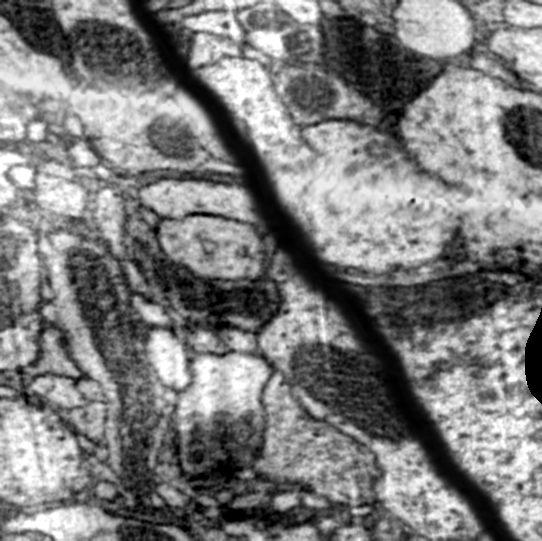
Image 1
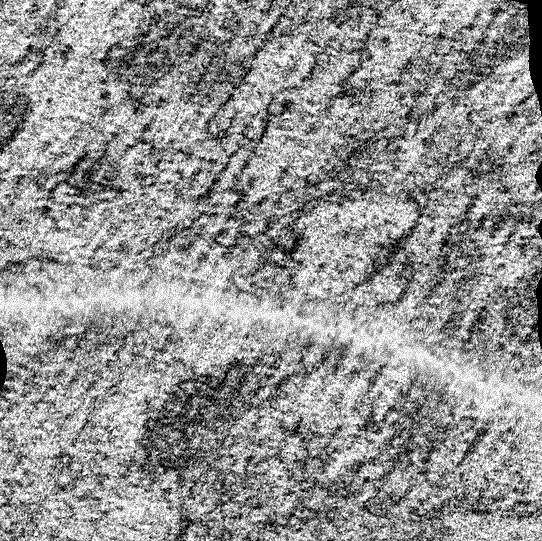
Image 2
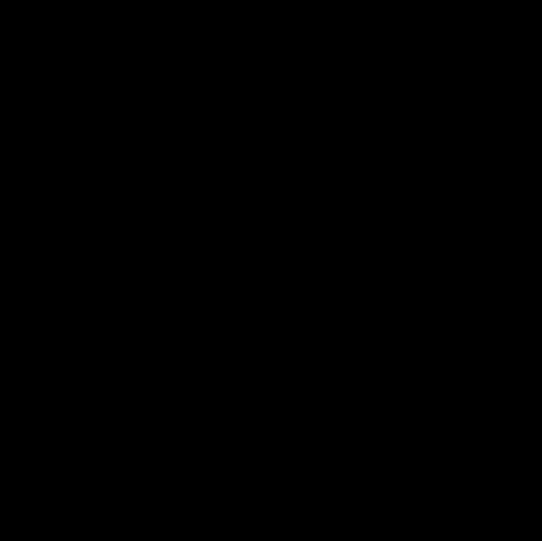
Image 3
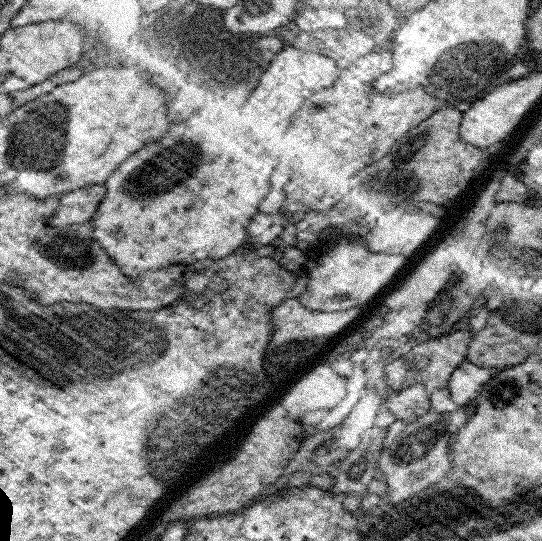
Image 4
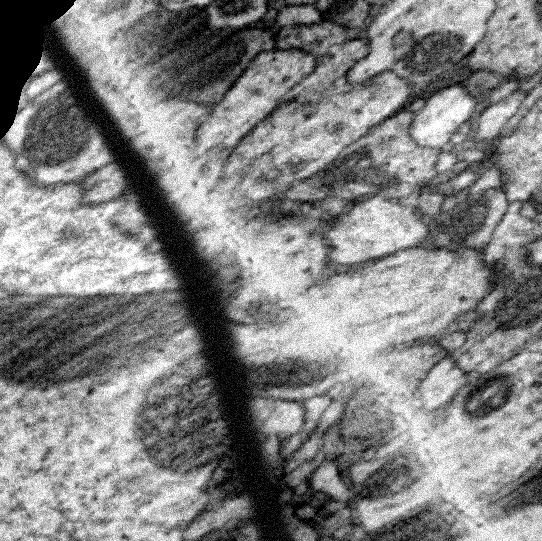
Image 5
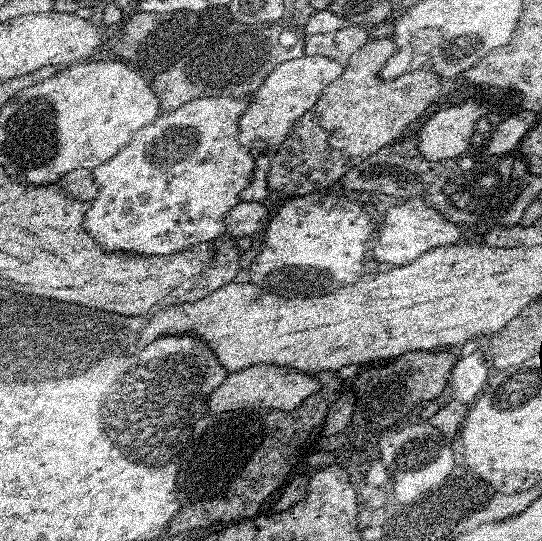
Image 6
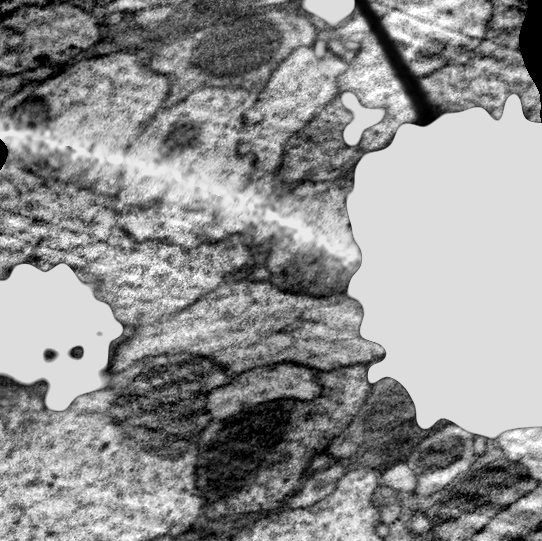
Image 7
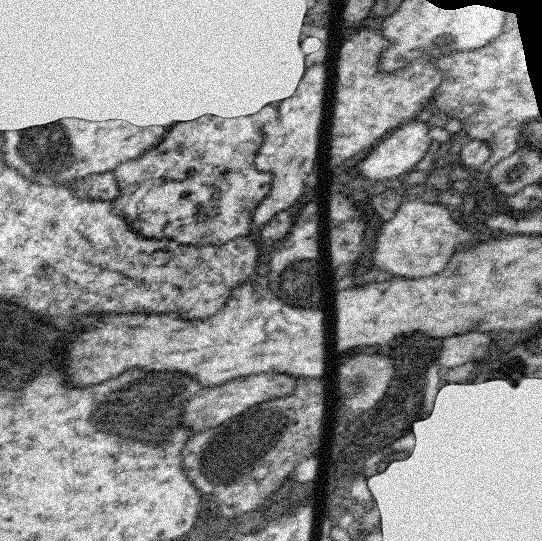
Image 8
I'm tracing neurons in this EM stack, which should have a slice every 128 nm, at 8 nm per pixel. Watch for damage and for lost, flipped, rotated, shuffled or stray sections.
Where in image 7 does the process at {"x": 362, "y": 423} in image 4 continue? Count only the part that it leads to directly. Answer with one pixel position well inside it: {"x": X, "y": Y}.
{"x": 399, "y": 478}

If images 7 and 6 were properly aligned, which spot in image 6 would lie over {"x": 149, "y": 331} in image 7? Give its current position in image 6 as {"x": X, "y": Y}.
{"x": 128, "y": 333}

